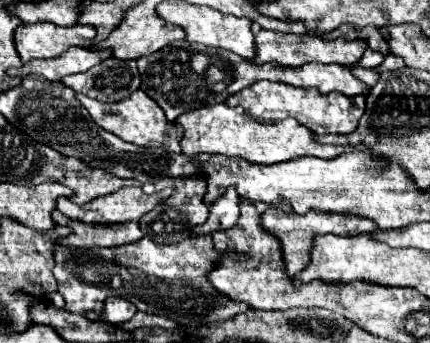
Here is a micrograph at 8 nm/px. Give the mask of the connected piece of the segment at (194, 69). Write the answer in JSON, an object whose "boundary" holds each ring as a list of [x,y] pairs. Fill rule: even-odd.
{"boundary":[[[179,40],[175,44],[167,44],[159,52],[139,58],[137,60],[139,74],[141,74],[141,90],[149,94],[159,106],[165,110],[165,116],[169,122],[175,122],[179,114],[201,108],[201,106],[213,106],[225,102],[231,94],[237,94],[245,86],[251,86],[257,80],[275,80],[275,82],[285,82],[291,86],[301,86],[301,88],[319,88],[323,92],[339,90],[341,94],[347,96],[367,96],[369,86],[363,86],[359,78],[353,76],[349,66],[341,64],[307,64],[299,68],[285,68],[275,62],[269,64],[255,64],[249,62],[229,50],[223,48],[209,48],[209,46],[195,46],[187,40]]]}

